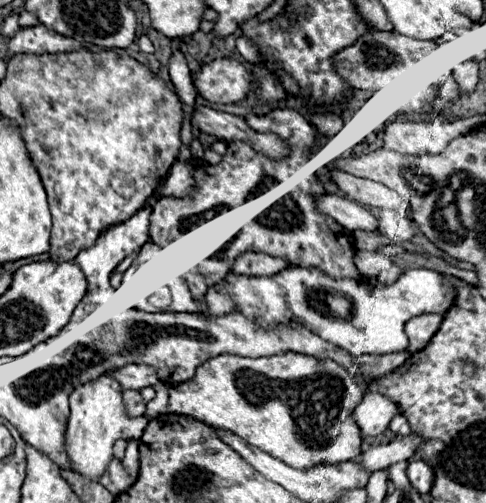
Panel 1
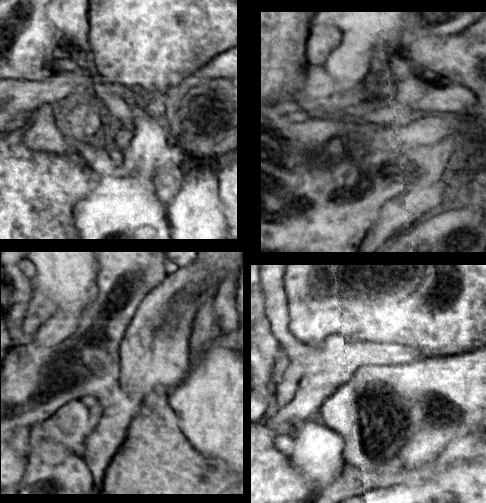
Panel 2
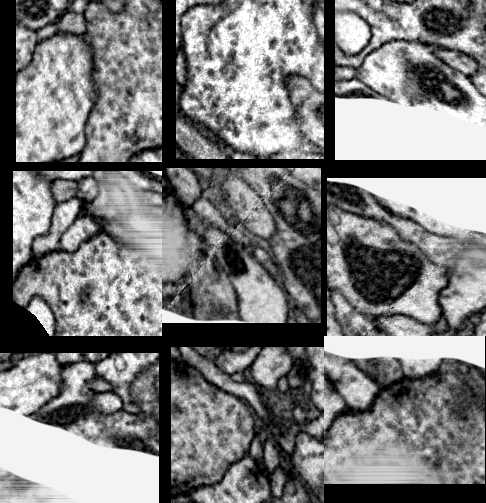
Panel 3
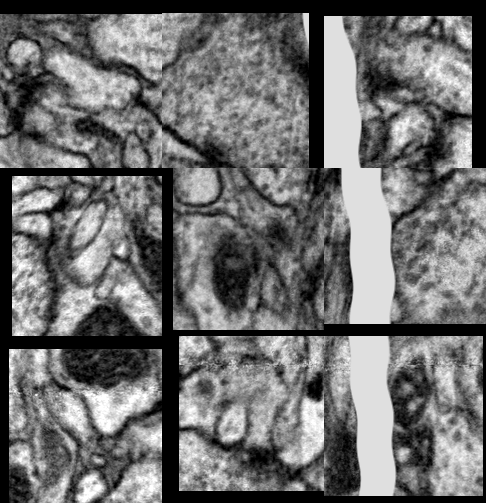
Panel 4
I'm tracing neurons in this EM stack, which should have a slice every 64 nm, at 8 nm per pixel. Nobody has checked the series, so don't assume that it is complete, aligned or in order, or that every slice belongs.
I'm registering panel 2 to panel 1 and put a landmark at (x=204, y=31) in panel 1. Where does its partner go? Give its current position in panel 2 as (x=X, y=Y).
(x=115, y=155)

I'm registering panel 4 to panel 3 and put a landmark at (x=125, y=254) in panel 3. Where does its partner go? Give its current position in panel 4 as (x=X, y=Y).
(x=42, y=269)

